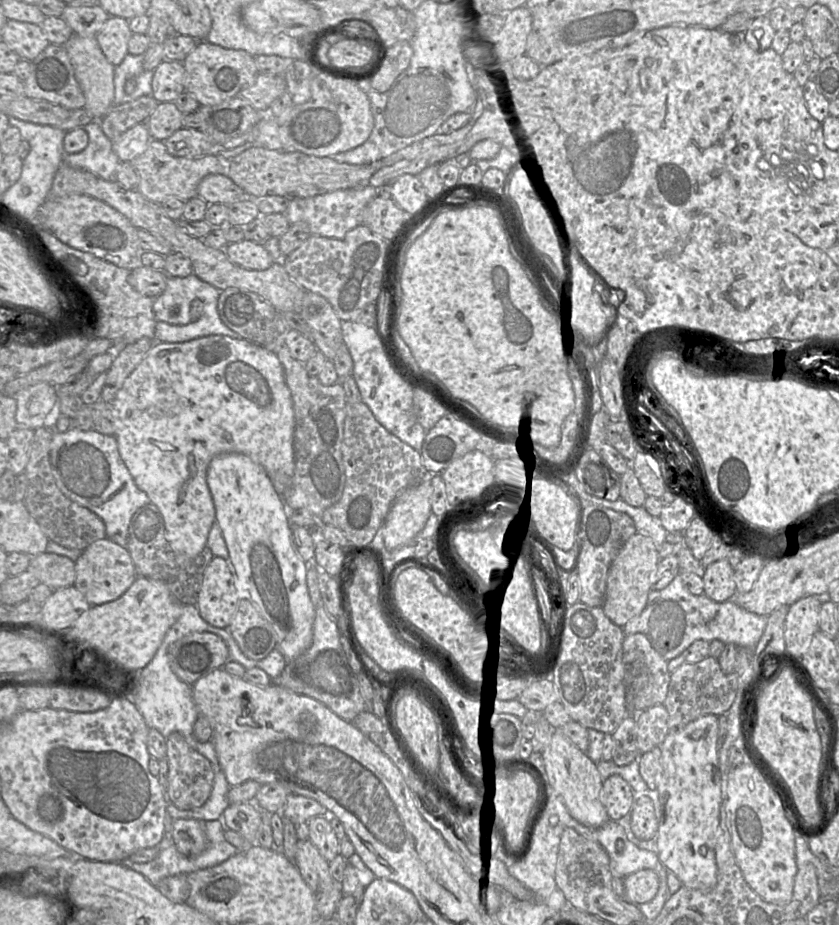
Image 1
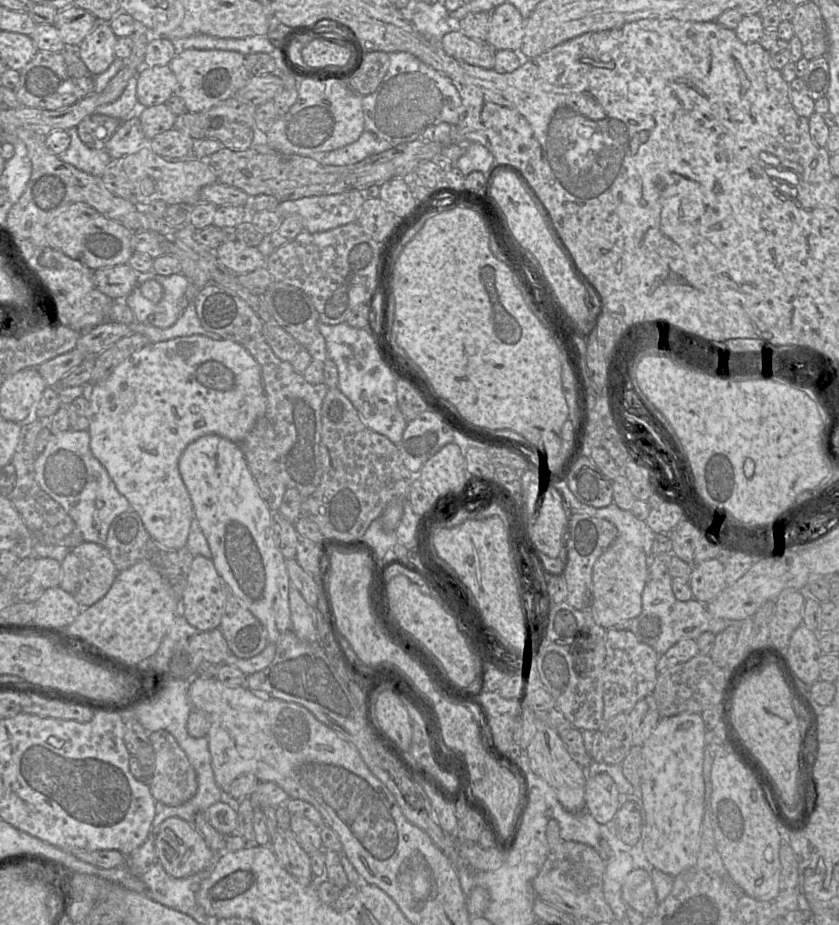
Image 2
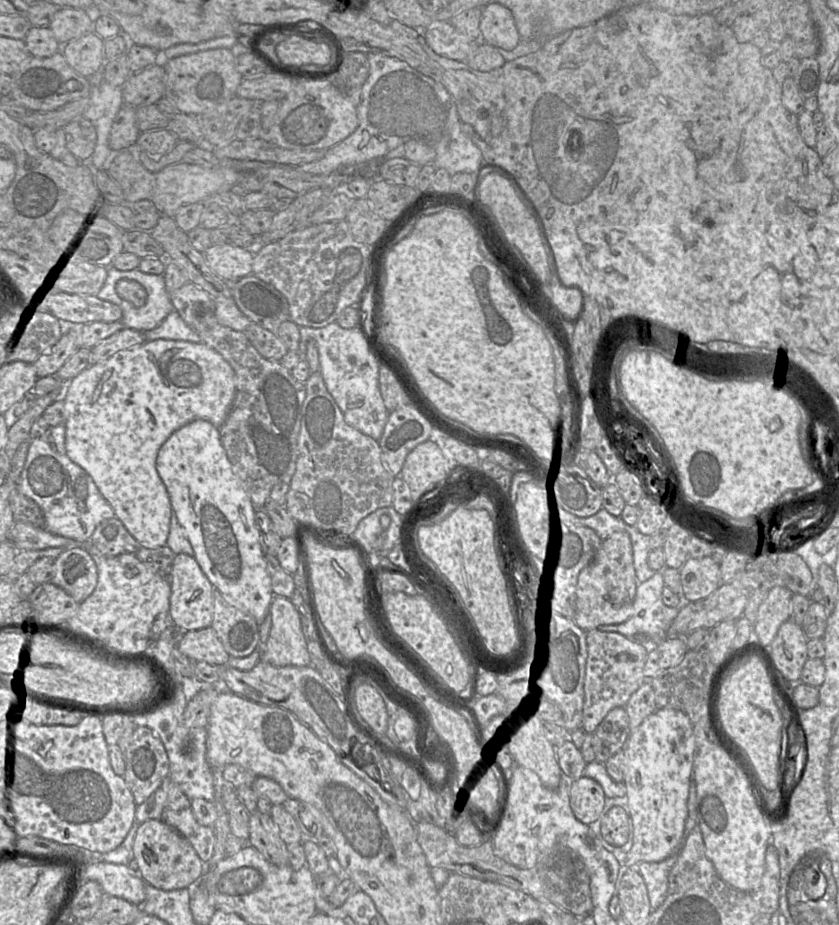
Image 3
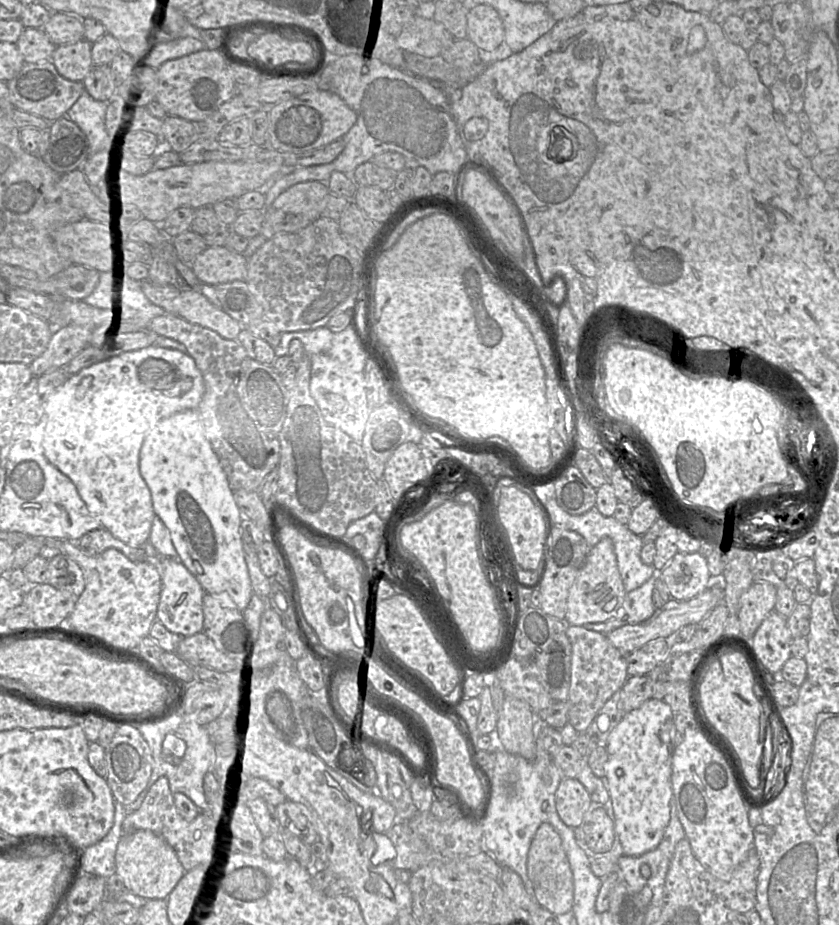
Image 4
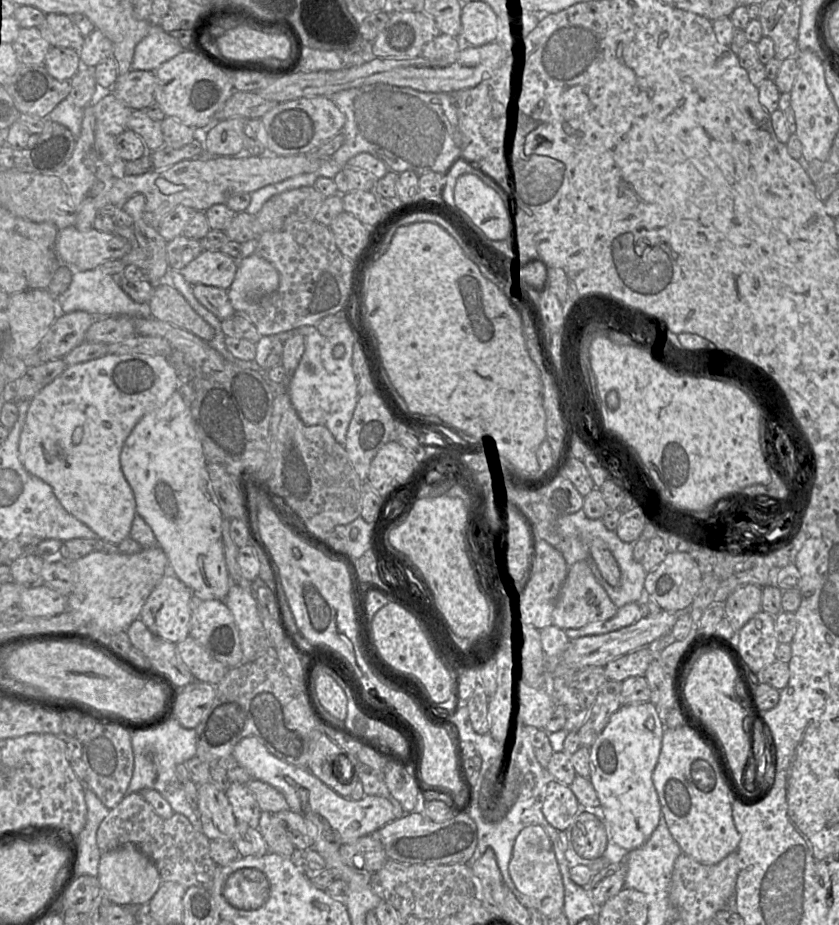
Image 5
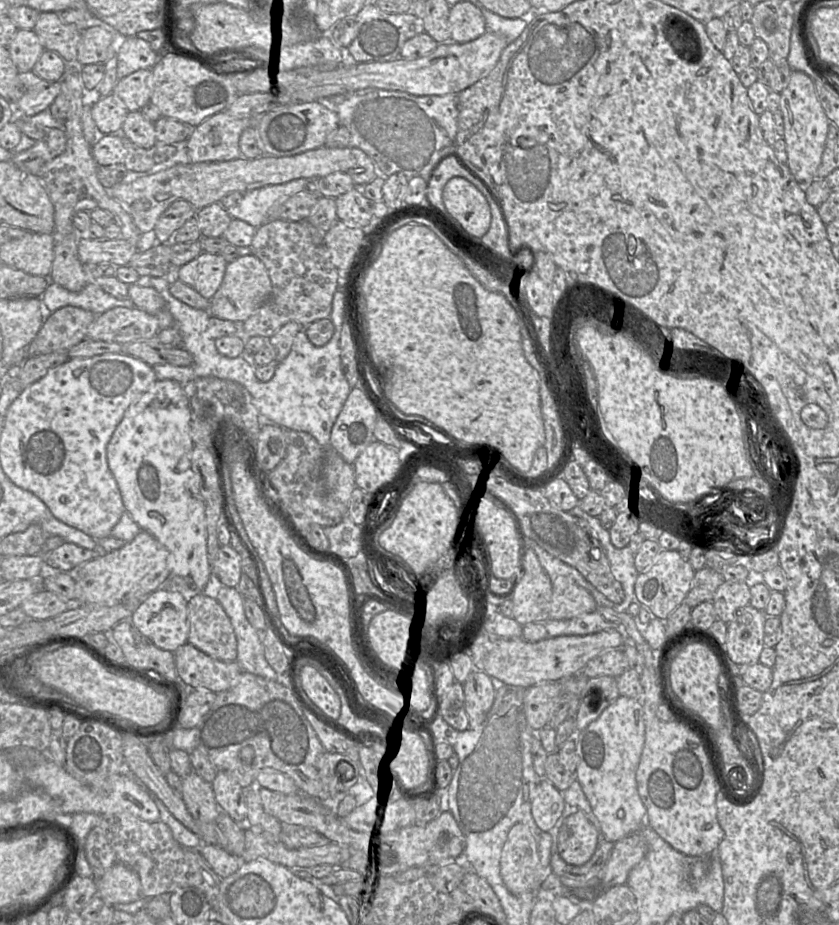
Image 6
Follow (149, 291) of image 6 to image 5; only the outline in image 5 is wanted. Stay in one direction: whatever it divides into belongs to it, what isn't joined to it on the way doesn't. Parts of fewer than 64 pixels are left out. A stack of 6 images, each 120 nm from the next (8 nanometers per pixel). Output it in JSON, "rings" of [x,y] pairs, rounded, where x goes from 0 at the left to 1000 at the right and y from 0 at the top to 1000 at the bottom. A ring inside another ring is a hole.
{"rings":[[[200,308],[185,309],[179,331],[179,342],[218,355],[249,370],[255,356],[225,329],[221,321]]]}

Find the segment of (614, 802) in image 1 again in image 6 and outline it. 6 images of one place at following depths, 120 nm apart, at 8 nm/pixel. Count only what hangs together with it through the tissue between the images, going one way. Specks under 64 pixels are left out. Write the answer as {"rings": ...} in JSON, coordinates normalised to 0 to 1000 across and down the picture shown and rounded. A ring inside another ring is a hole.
{"rings":[[[646,841],[633,867],[633,880],[640,894],[654,899],[670,883],[673,871],[670,856],[651,841]]]}

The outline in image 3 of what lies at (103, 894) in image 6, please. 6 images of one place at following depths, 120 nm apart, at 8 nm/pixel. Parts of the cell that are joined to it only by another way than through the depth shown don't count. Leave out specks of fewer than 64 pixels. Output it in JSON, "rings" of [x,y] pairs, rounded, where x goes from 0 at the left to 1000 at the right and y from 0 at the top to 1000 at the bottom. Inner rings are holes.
{"rings":[[[180,885],[166,892],[157,923],[159,937],[172,954],[192,962],[224,960],[244,944],[244,933],[228,911],[210,896],[191,885]]]}

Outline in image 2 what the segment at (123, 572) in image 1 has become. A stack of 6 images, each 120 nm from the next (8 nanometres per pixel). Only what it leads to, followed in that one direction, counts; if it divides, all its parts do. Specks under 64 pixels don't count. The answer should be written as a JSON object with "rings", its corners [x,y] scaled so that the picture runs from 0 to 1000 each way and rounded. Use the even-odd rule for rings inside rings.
{"rings":[[[98,586],[73,606],[73,628],[69,635],[86,643],[99,657],[104,657],[129,641],[139,621],[141,616],[124,589]]]}

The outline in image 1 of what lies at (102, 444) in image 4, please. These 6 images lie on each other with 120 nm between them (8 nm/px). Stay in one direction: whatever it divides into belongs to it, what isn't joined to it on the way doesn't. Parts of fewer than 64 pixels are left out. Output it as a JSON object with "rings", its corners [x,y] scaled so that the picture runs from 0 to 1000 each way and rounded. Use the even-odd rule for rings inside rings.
{"rings":[[[250,362],[223,370],[201,371],[184,370],[167,394],[150,409],[144,421],[133,434],[137,441],[137,469],[141,488],[161,523],[173,532],[180,545],[191,552],[197,568],[197,581],[204,592],[212,599],[234,602],[246,591],[249,575],[256,562],[256,548],[249,531],[246,514],[253,496],[267,490],[286,490],[294,492],[309,502],[322,516],[329,532],[336,536],[346,528],[352,508],[352,491],[349,471],[352,448],[346,422],[340,413],[337,397],[325,379],[299,371],[292,366],[278,366],[272,363]]]}

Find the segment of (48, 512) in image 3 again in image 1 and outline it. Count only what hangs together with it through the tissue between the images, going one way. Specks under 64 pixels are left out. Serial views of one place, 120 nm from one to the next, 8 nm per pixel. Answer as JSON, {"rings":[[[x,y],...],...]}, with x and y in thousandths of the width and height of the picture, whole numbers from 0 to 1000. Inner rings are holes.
{"rings":[[[112,465],[67,467],[61,477],[60,499],[67,524],[74,534],[113,555],[125,568],[126,582],[150,592],[156,559],[179,541],[163,526],[144,496],[138,474]]]}

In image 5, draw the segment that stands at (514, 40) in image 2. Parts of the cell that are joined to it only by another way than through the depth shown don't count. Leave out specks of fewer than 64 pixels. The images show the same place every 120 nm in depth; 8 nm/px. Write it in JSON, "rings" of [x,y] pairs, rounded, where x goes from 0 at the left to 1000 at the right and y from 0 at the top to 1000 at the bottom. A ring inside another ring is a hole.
{"rings":[[[561,1],[551,4],[548,43],[552,49],[574,50],[590,45],[591,16],[579,3]]]}

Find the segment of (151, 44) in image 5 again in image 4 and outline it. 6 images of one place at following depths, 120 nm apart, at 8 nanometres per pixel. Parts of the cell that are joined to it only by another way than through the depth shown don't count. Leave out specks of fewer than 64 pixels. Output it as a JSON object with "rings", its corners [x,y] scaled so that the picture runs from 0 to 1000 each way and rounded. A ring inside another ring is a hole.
{"rings":[[[230,40],[200,42],[186,49],[172,67],[191,71],[200,66],[243,53],[246,53],[244,48]]]}

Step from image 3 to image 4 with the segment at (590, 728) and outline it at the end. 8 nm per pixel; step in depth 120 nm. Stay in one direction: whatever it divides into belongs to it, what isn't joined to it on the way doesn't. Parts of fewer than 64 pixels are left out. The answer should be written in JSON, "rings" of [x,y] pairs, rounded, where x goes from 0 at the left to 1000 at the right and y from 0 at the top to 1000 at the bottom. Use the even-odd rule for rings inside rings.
{"rings":[[[679,676],[676,680],[676,689],[682,698],[681,736],[676,757],[679,762],[678,781],[691,792],[700,789],[714,766],[732,749],[739,747],[747,736],[750,732],[747,726],[747,710],[751,706],[746,706],[731,698],[722,685],[701,681],[696,677]]]}

